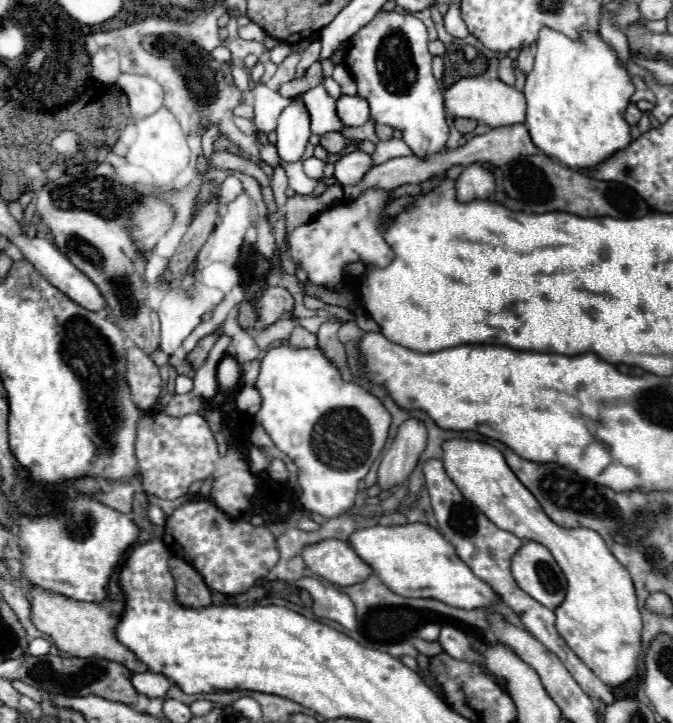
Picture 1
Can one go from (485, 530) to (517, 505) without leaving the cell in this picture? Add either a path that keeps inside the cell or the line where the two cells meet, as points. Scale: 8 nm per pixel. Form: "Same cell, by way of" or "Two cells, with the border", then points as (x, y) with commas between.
Two cells, with the border (456, 484), (458, 490), (472, 504), (475, 504), (486, 515), (488, 520), (491, 520), (498, 528), (512, 532), (514, 536), (521, 538), (523, 541)

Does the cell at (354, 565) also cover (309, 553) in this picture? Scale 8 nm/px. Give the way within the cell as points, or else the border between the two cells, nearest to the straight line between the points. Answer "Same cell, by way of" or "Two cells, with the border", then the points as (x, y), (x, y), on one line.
Same cell, by way of (338, 547)

